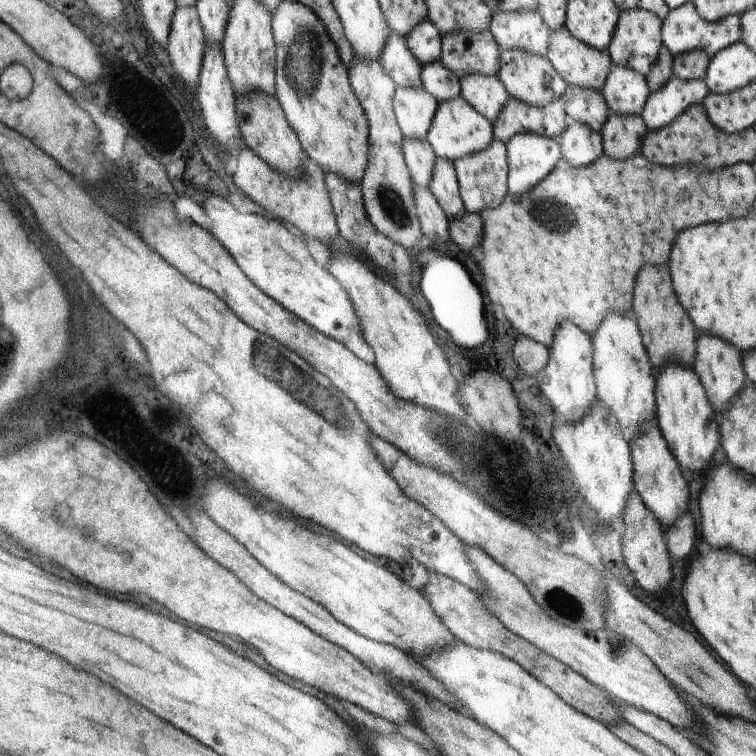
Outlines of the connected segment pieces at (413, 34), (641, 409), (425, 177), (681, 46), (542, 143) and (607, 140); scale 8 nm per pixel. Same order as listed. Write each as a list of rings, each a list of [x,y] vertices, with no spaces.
[[[426,18],[414,26],[412,31],[408,31],[405,34],[405,39],[412,54],[423,65],[440,58],[441,35],[436,25]]]
[[[630,308],[628,312],[610,312],[610,316],[593,334],[598,398],[617,416],[627,439],[633,437],[644,419],[654,416],[657,406],[657,382],[654,382],[652,364],[648,362],[648,348],[640,333],[637,316]]]
[[[410,137],[405,140],[404,155],[409,165],[413,184],[428,186],[435,161],[435,152],[426,137]]]
[[[693,3],[683,4],[681,7],[670,10],[666,18],[663,18],[664,26],[661,28],[661,37],[664,46],[674,55],[688,52],[694,49],[703,50],[709,58],[724,51],[726,47],[733,46],[734,43],[742,40],[744,34],[741,31],[741,17],[738,15],[728,15],[718,22],[707,21],[701,13],[697,11]]]
[[[538,133],[517,134],[508,145],[508,194],[525,195],[544,180],[561,159],[558,139]]]
[[[609,112],[609,117],[599,131],[604,153],[618,160],[640,152],[641,144],[649,132],[642,116],[612,112]]]

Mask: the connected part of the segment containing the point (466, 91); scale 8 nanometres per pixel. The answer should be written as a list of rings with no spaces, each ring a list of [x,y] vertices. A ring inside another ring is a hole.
[[[474,73],[463,76],[459,81],[459,95],[490,122],[498,118],[510,100],[508,89],[497,76]]]

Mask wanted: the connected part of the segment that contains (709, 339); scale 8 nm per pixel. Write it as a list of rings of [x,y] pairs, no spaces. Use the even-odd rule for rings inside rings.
[[[703,334],[697,342],[698,360],[695,360],[695,368],[698,368],[698,376],[706,380],[705,388],[710,388],[710,401],[714,408],[718,408],[720,414],[729,407],[730,399],[745,386],[748,378],[744,369],[744,357],[741,350],[730,341],[724,342],[714,335]]]

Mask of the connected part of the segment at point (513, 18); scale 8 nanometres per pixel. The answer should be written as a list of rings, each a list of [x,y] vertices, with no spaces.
[[[538,9],[493,15],[489,31],[502,51],[521,50],[547,57],[550,28]]]

